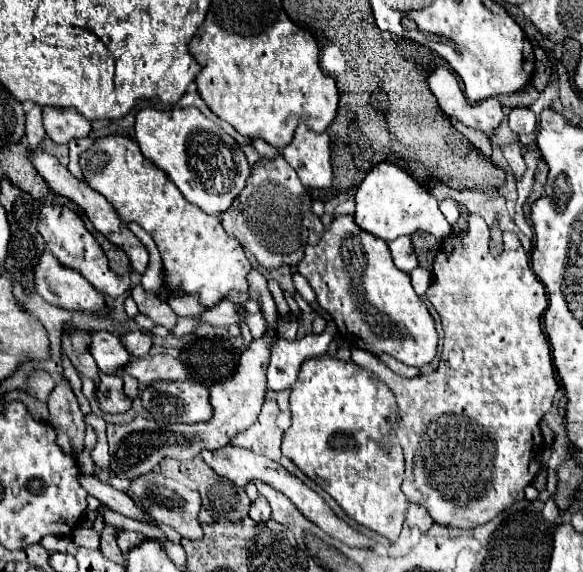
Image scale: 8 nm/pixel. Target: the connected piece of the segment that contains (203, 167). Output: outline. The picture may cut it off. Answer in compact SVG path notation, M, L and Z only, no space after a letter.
M144 108L136 114L134 130L142 154L170 176L188 202L202 208L206 214L222 214L228 210L250 176L248 160L238 142L198 108Z

